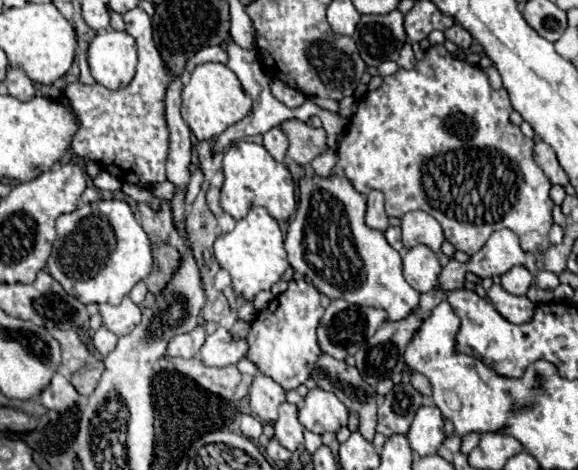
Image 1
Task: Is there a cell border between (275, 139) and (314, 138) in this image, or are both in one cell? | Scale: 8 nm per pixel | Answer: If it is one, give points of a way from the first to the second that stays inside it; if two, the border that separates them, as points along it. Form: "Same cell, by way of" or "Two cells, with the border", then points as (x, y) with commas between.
Two cells, with the border (278, 126), (280, 128), (280, 131), (282, 131), (282, 133), (286, 135), (289, 141), (289, 147), (286, 155), (287, 160)

